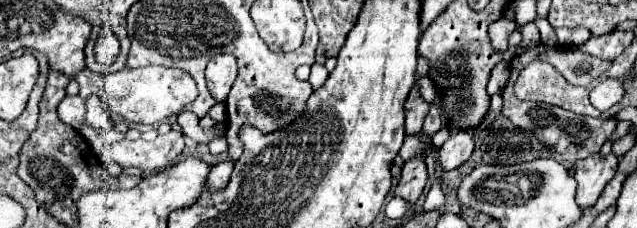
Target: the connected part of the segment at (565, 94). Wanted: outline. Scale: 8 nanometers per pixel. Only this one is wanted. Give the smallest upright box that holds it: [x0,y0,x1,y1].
[514,61,606,115]

